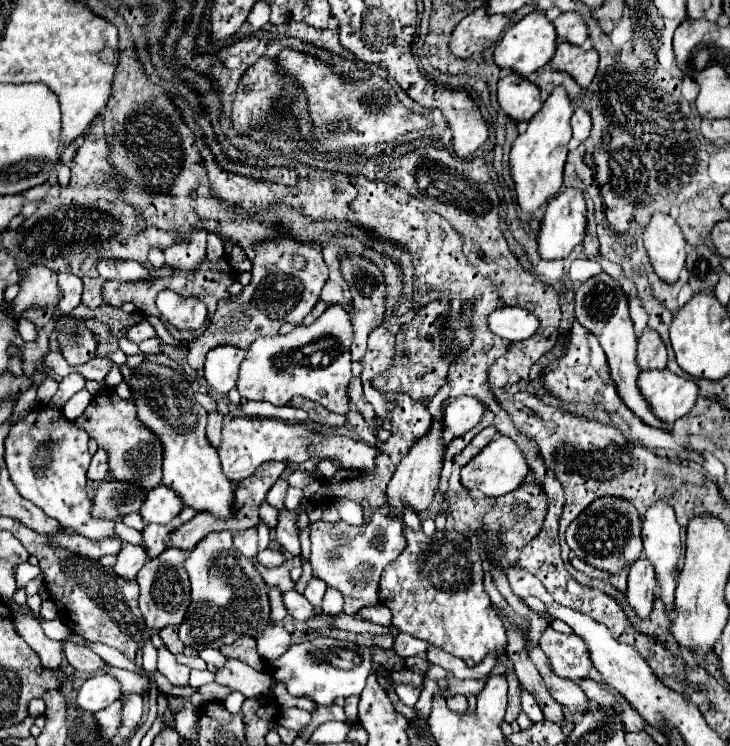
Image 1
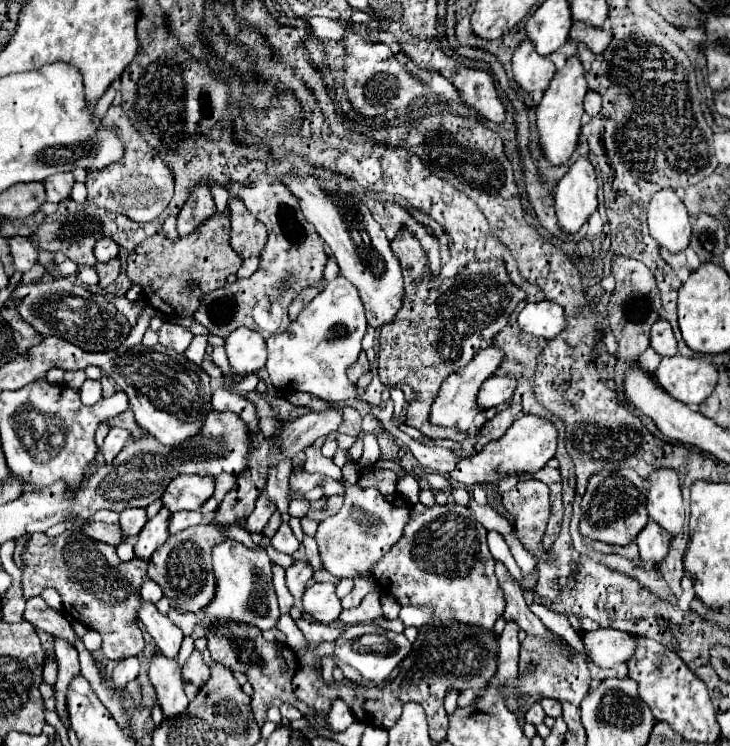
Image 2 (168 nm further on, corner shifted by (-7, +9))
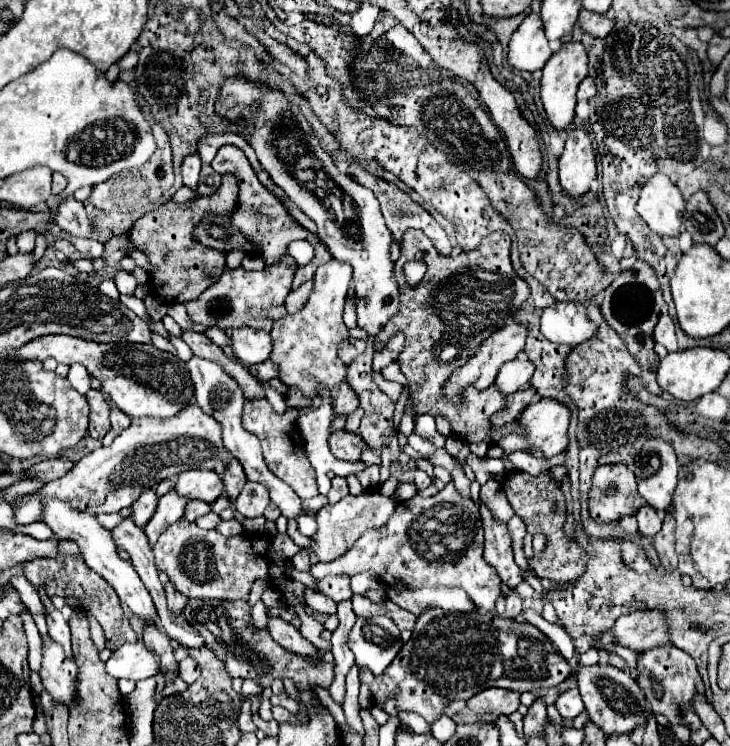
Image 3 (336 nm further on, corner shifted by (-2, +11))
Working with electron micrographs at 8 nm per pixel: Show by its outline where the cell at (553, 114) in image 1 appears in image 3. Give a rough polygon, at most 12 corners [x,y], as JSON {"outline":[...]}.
{"outline":[[565,43],[543,67],[541,103],[551,127],[575,117],[587,77],[581,43]]}

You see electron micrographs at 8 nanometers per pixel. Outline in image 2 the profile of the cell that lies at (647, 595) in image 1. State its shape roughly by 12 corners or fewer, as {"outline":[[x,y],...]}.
{"outline":[[652,519],[636,537],[644,565],[664,559],[670,535]]}

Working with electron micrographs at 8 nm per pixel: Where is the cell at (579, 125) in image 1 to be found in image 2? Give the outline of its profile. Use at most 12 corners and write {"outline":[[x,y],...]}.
{"outline":[[596,91],[584,97],[584,111],[588,117],[598,115],[602,97]]}

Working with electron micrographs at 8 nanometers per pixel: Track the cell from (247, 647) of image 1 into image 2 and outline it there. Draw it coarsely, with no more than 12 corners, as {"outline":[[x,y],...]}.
{"outline":[[218,619],[206,633],[216,663],[254,687],[258,727],[280,701],[300,705],[290,647],[258,627]]}

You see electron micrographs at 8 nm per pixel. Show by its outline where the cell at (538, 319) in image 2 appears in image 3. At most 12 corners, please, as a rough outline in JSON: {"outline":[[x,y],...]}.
{"outline":[[557,301],[541,313],[541,333],[559,345],[595,335],[581,303]]}

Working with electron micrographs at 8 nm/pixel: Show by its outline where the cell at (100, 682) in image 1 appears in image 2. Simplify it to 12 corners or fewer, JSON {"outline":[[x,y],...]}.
{"outline":[[138,657],[116,663],[110,681],[124,689],[140,673]]}

